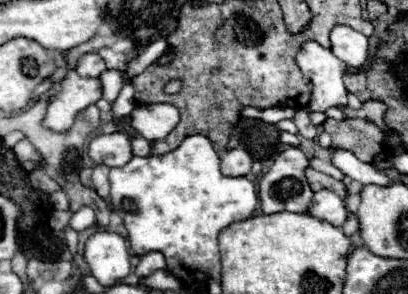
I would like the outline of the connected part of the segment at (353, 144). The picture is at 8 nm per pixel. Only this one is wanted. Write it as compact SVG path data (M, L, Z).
M327 118L323 122L323 130L331 134L333 148L349 150L363 162L371 162L375 154L387 150L385 134L373 122L367 122L367 120L353 118L353 120L339 122L339 120Z

